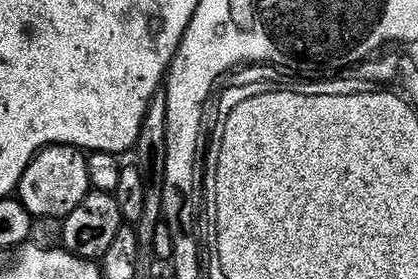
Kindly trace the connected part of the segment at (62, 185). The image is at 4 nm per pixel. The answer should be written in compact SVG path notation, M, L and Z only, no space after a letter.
M48 145L36 153L19 180L18 200L35 219L62 219L78 207L92 192L87 153L73 145Z

